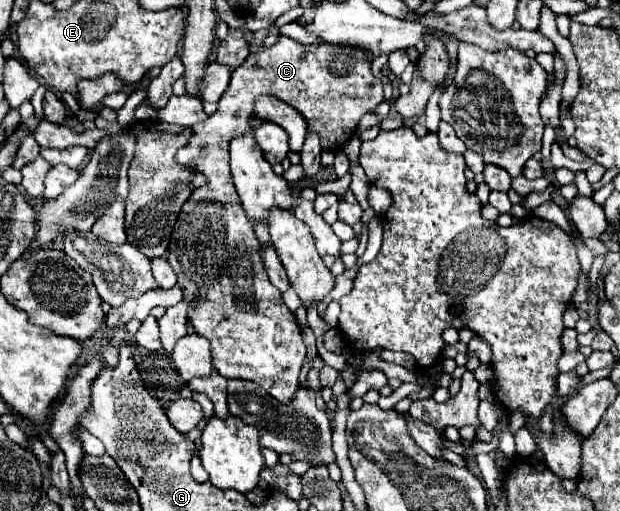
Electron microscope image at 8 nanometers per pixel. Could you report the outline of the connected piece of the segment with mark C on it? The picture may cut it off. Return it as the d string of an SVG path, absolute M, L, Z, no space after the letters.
M281 36L275 46L265 48L257 54L249 54L249 58L237 70L233 70L229 88L219 100L219 110L209 120L193 126L193 136L189 144L183 146L175 156L177 162L189 164L191 168L203 172L209 178L209 184L205 188L197 188L191 194L189 200L195 204L185 204L181 208L169 244L169 262L177 272L177 282L183 288L183 296L185 300L197 300L195 306L189 310L189 320L195 332L211 342L213 366L219 374L223 374L225 378L253 380L279 402L289 404L291 396L299 388L299 370L305 362L307 348L303 344L301 328L297 326L295 314L283 304L281 292L269 282L263 260L259 256L261 244L255 238L243 206L239 204L239 196L235 192L229 172L227 144L233 136L248 130L249 112L253 112L255 100L259 96L275 96L291 104L305 116L309 132L317 132L321 136L323 150L339 150L355 134L361 116L383 102L383 84L371 74L371 62L367 62L365 54L357 48L335 44L305 46L287 36Z

